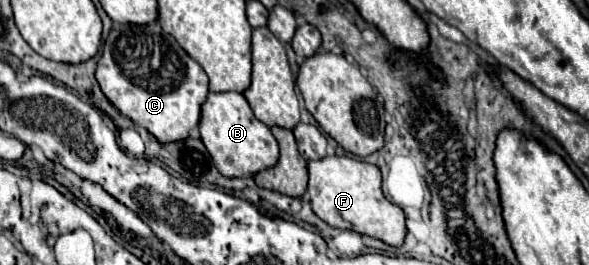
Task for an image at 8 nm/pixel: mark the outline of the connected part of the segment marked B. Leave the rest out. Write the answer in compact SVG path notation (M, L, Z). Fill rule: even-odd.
M209 93L201 113L201 141L205 143L215 167L225 177L253 177L273 167L279 159L279 145L267 125L255 119L247 99L241 93Z

